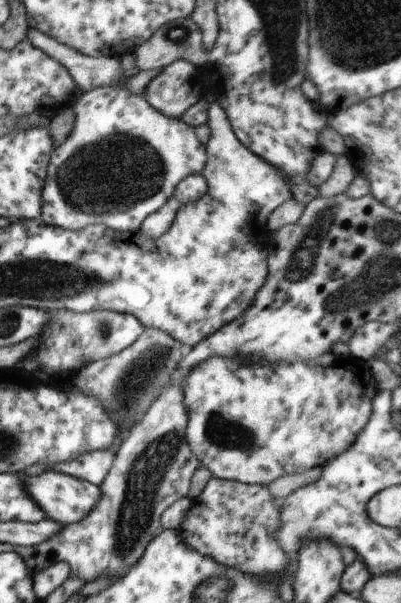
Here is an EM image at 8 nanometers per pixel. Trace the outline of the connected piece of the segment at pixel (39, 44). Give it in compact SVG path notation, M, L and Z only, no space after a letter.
M27 28L26 36L36 48L66 68L81 92L112 85L121 76L121 62L116 55L91 57L36 29Z

